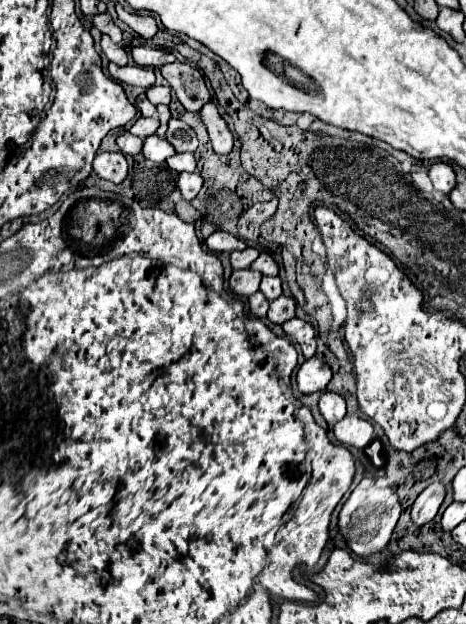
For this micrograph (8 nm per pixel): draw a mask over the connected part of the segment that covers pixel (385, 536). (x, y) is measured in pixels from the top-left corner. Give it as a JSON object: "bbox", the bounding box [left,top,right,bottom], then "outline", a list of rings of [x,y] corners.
{"bbox":[338,478,402,558],"outline":[[[362,478],[360,484],[352,490],[350,498],[346,500],[346,504],[340,512],[338,528],[340,528],[340,534],[344,536],[348,548],[356,556],[366,558],[370,554],[386,550],[400,512],[402,512],[402,508],[400,508],[396,492],[392,488],[378,488],[378,484],[372,478]]]}

